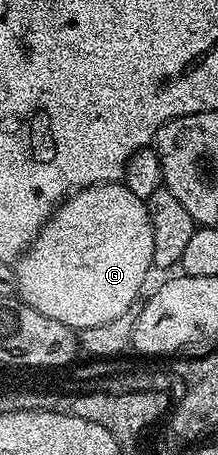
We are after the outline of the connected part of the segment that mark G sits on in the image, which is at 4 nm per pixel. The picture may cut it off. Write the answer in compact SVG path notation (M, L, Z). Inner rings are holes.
M102 182L98 186L84 186L74 191L62 205L54 211L54 217L50 218L42 226L42 231L34 238L34 243L22 253L16 262L16 290L21 301L26 305L36 308L36 312L44 312L44 316L52 316L52 320L60 320L60 324L74 327L81 332L92 328L96 324L108 324L108 320L116 320L116 316L131 313L134 301L139 301L138 293L146 282L150 270L154 266L154 225L150 222L150 207L145 201L138 199L129 191L122 182Z

